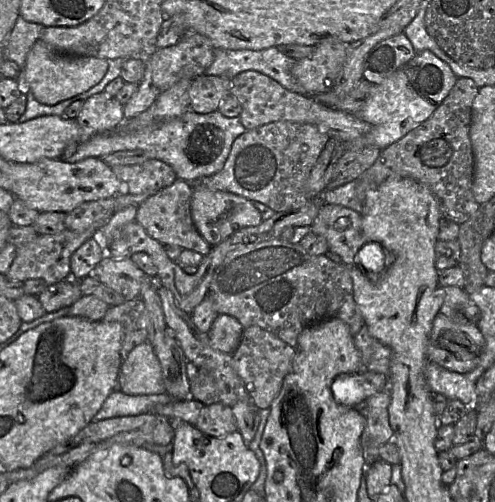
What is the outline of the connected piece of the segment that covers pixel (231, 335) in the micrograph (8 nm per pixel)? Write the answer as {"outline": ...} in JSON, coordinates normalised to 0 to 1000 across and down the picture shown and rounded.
{"outline":[[[442,625],[422,661],[424,687],[430,695],[469,705],[479,693],[493,651],[471,629]]]}

